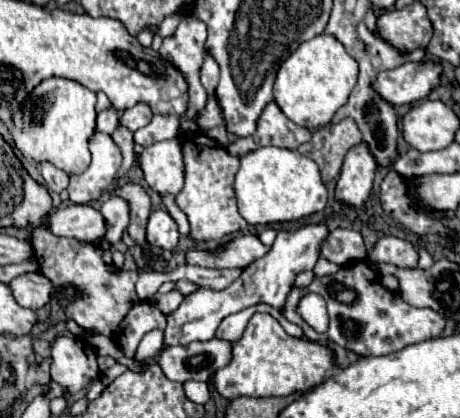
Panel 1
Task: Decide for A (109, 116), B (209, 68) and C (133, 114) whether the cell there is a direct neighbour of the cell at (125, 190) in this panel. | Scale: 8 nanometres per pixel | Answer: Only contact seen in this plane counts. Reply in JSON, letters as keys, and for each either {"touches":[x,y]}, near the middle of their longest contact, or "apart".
{"A":"apart","B":"apart","C":"apart"}

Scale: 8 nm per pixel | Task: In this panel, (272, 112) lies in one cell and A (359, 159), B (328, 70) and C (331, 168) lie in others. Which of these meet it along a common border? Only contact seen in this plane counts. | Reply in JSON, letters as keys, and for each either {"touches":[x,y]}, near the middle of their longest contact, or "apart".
{"A":"apart","B":{"touches":[290,118]},"C":{"touches":[305,142]}}

